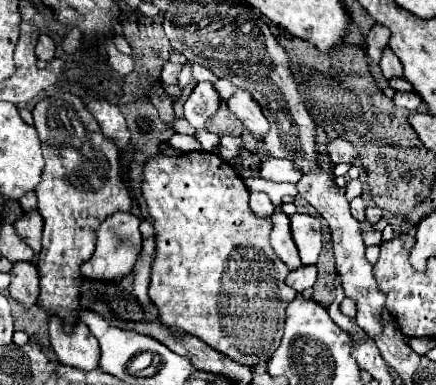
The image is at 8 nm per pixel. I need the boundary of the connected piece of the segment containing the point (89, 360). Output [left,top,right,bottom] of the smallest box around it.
[49,315,99,369]

